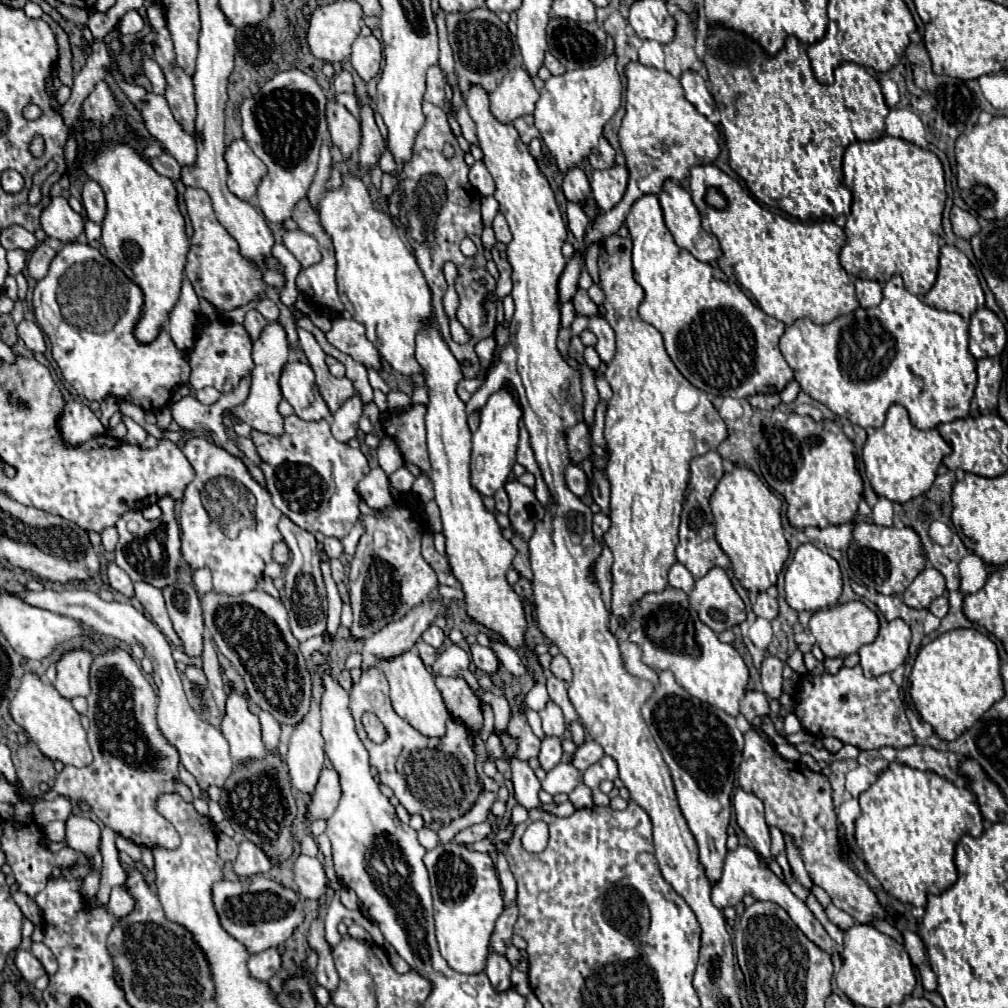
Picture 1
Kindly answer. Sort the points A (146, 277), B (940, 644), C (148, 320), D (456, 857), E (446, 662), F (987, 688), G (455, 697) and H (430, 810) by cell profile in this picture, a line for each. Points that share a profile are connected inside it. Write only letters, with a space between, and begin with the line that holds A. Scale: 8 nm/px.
A C
B F
D
E
G
H

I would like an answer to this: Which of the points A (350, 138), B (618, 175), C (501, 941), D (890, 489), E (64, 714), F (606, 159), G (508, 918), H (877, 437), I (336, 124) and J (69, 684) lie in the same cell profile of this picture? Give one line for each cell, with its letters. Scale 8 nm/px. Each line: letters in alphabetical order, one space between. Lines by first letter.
A I
B
C G
D H
E
F
J

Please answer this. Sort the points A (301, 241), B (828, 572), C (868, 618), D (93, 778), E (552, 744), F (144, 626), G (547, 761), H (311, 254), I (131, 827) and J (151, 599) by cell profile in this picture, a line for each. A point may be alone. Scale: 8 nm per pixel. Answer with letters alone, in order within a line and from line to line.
A H
B
C
D I
E G
F
J

